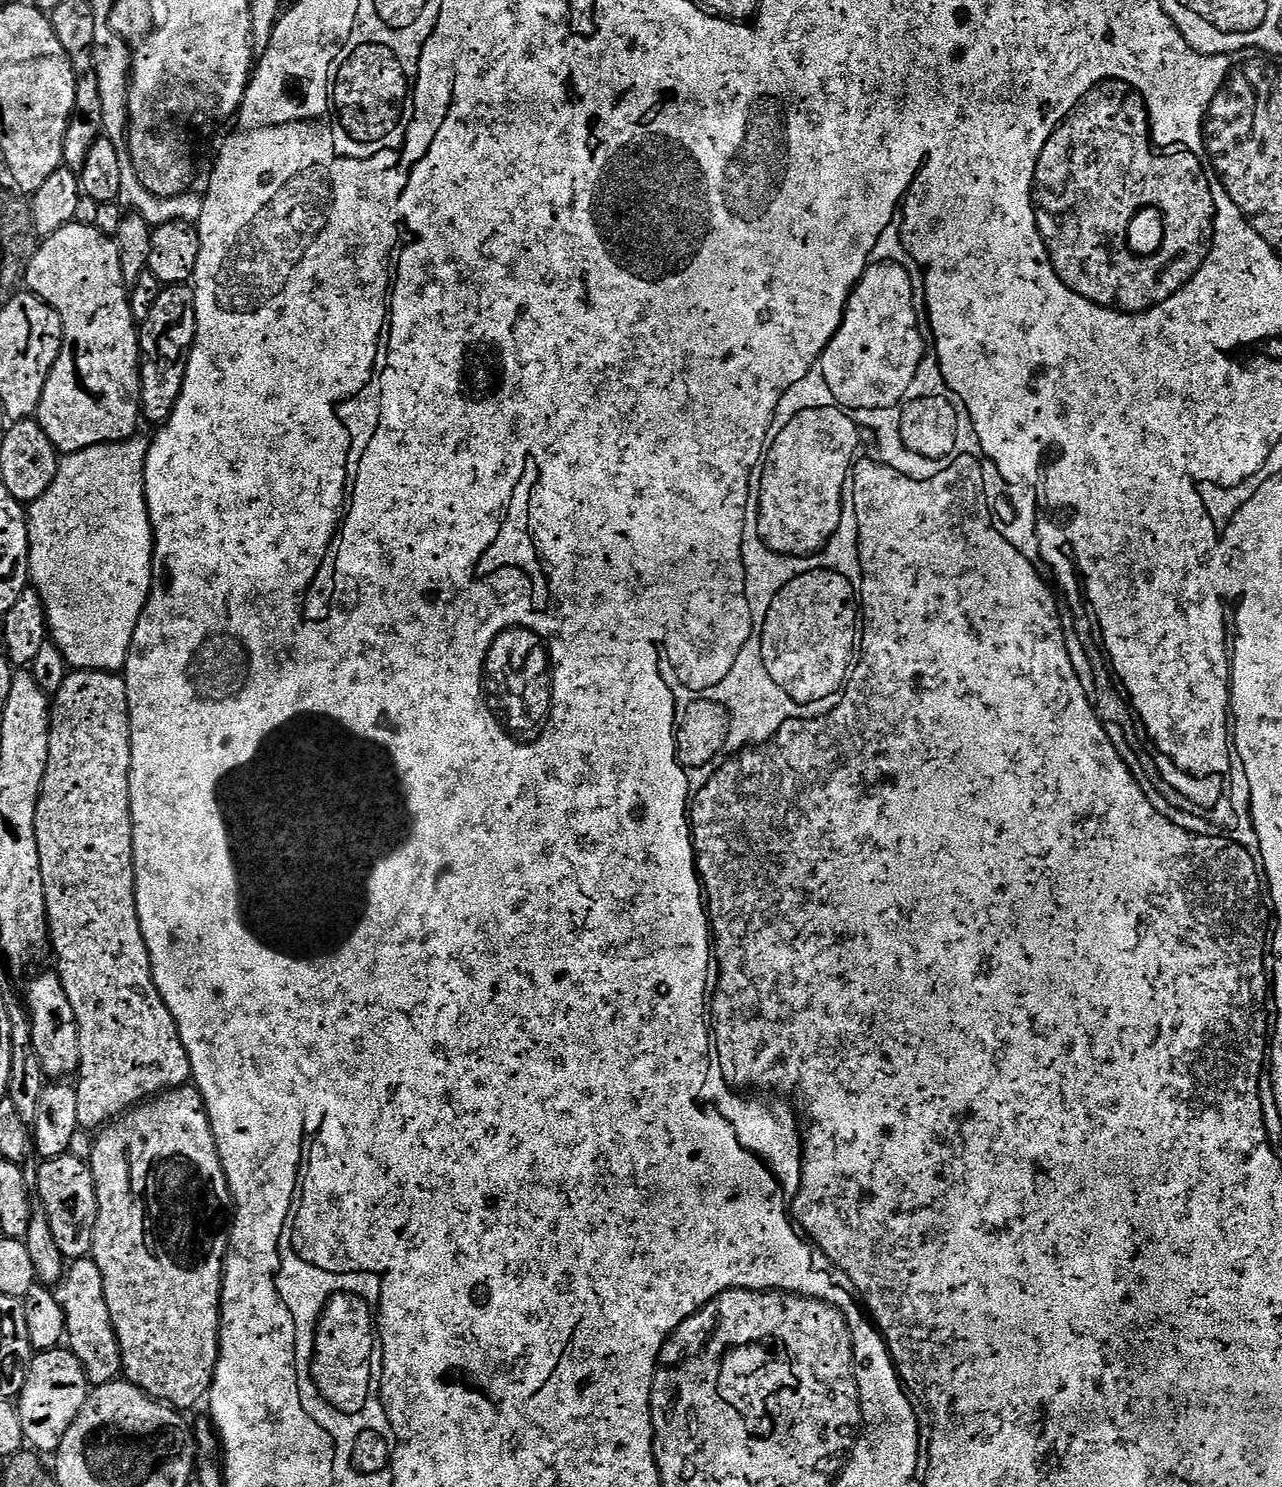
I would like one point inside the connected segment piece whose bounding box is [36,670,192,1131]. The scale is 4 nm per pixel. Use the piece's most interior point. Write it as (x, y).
(130, 1047)

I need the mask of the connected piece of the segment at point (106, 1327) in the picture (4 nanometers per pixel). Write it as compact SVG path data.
M76 1258L71 1261L62 1280L64 1286L64 1331L66 1344L69 1344L71 1355L76 1357L80 1367L88 1376L92 1386L111 1384L121 1375L120 1343L110 1318L110 1310L106 1306L104 1279L98 1270L95 1260Z

